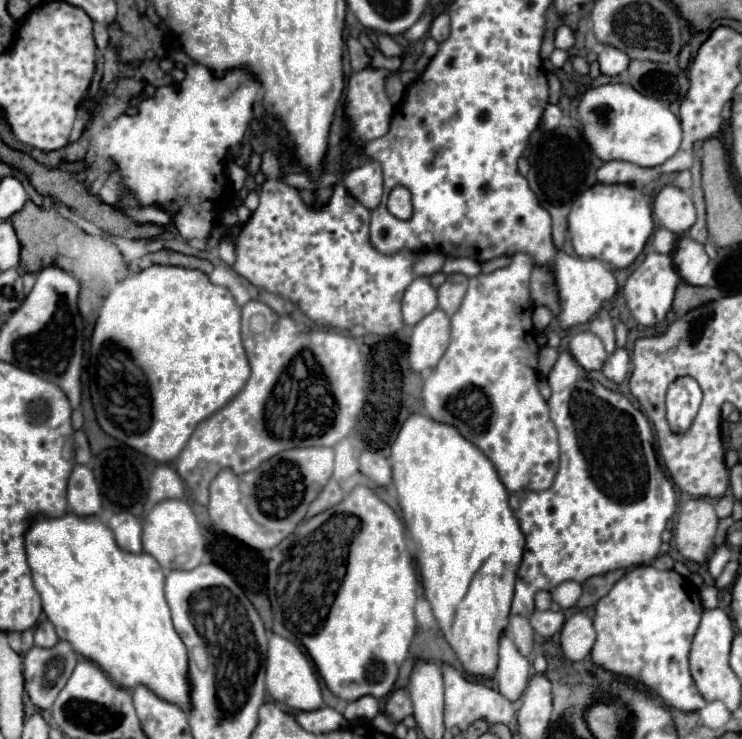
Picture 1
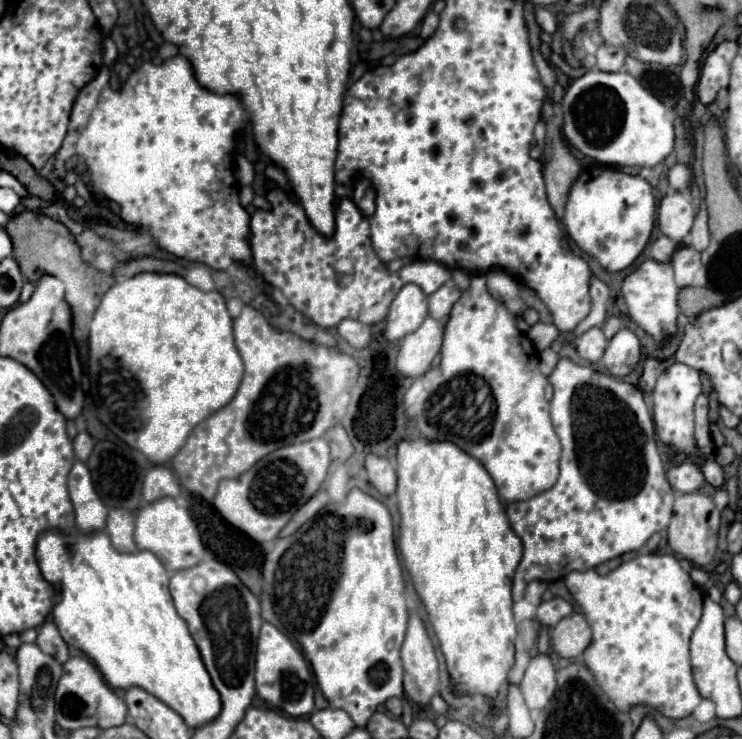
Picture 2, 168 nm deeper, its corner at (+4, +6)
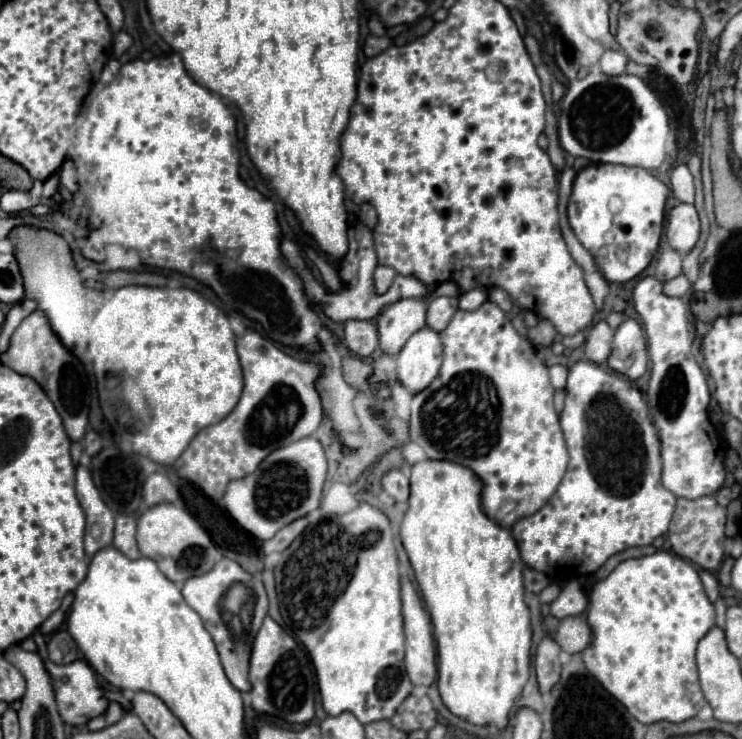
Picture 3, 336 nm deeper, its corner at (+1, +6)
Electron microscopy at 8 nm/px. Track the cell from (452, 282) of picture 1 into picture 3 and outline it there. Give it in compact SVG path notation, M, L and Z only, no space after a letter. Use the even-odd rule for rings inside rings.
M447 296L433 298L427 306L427 326L435 332L445 330L453 314L457 312L457 304L459 304L457 298L447 298Z

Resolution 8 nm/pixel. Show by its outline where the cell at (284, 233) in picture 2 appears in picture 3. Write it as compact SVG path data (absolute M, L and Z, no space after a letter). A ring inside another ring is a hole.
M357 222L353 225L353 228L349 228L349 252L341 260L341 278L345 282L345 290L343 292L327 294L327 290L305 268L305 262L299 256L297 246L291 240L283 240L281 242L281 252L283 252L283 258L287 260L287 264L303 278L305 294L313 300L313 306L321 308L325 312L325 316L331 318L331 320L335 320L335 322L345 322L345 320L371 320L385 306L389 306L389 304L393 304L397 300L403 300L403 298L421 298L421 296L427 294L427 288L417 278L413 278L413 276L397 276L387 294L377 294L375 292L375 288L373 288L373 270L377 266L377 254L375 254L375 248L373 248L373 234L361 222Z

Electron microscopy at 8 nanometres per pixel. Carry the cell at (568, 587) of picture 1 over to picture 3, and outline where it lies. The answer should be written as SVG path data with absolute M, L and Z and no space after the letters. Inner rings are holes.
M659 550L651 556L623 560L605 580L593 584L589 594L587 622L593 632L591 644L583 650L587 670L639 722L685 722L703 708L705 696L699 688L695 648L699 640L715 626L715 606L705 596L701 578L697 570L689 566L689 562L665 550Z

